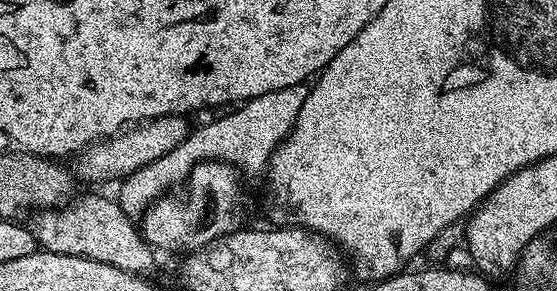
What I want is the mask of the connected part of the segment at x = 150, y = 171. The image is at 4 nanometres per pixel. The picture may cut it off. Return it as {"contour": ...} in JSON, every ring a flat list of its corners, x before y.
{"contour":[[307,83,286,86,282,90,270,90,270,94,262,94,253,100,243,101,233,107,225,116,217,120,208,120,201,128,193,127,188,136,174,150,162,154,154,162,142,166,134,174,125,176,119,185,118,199,122,210,133,218,143,217,144,211,159,196,171,192,184,183,184,179,198,166,207,160,220,160,224,164,241,166,240,164,267,165,274,150,292,133,298,114,302,110,302,102,306,102]]}

